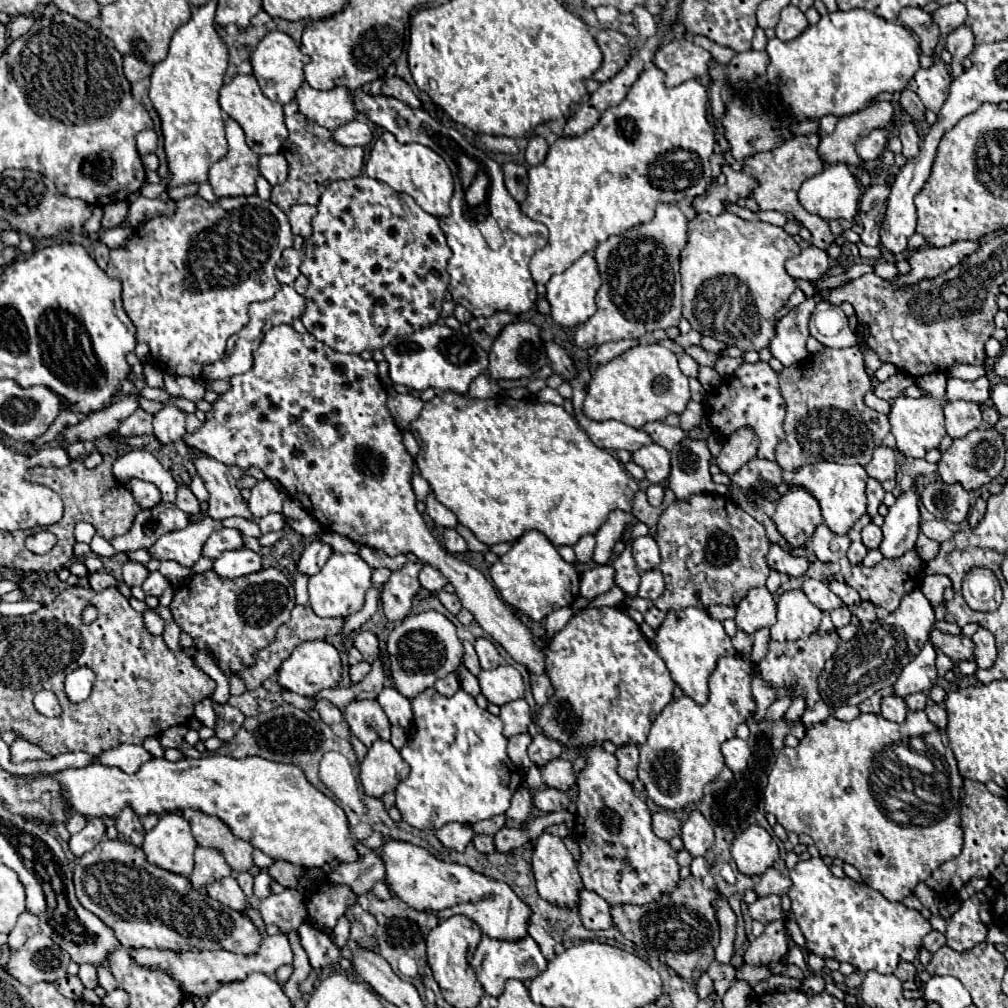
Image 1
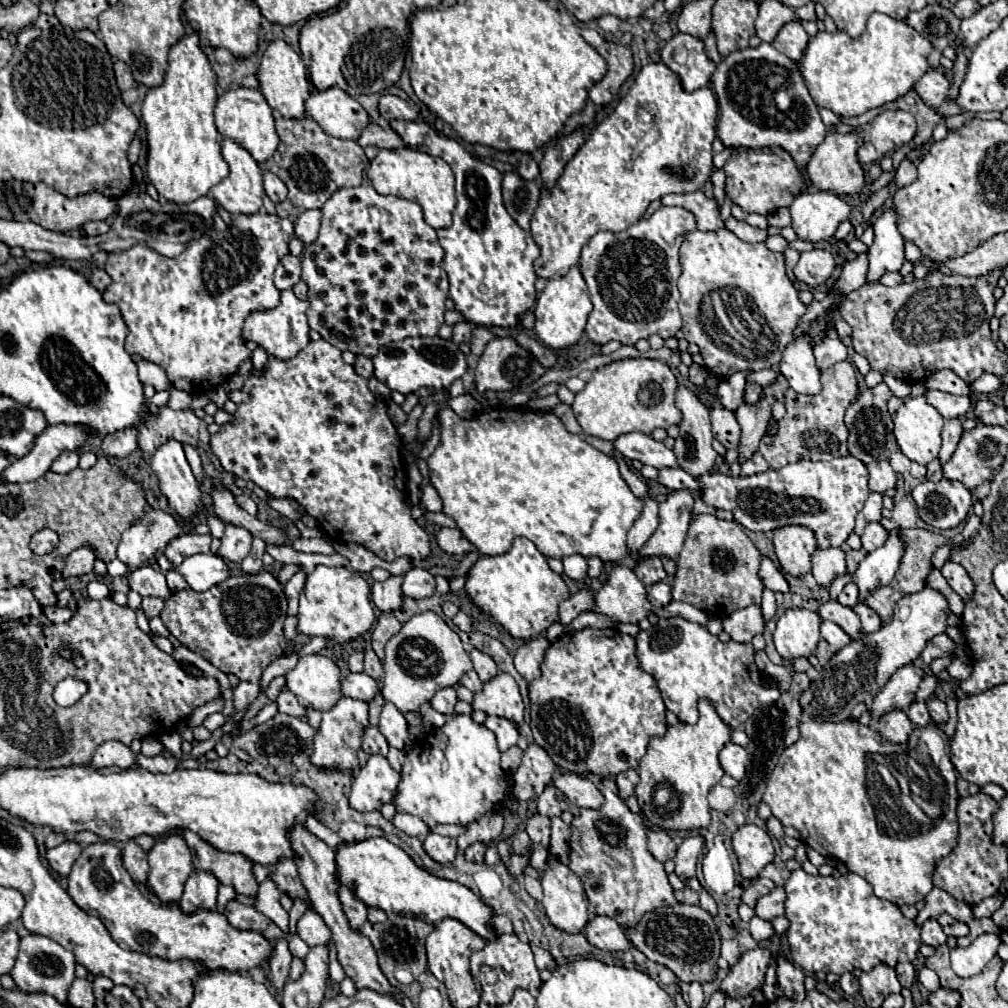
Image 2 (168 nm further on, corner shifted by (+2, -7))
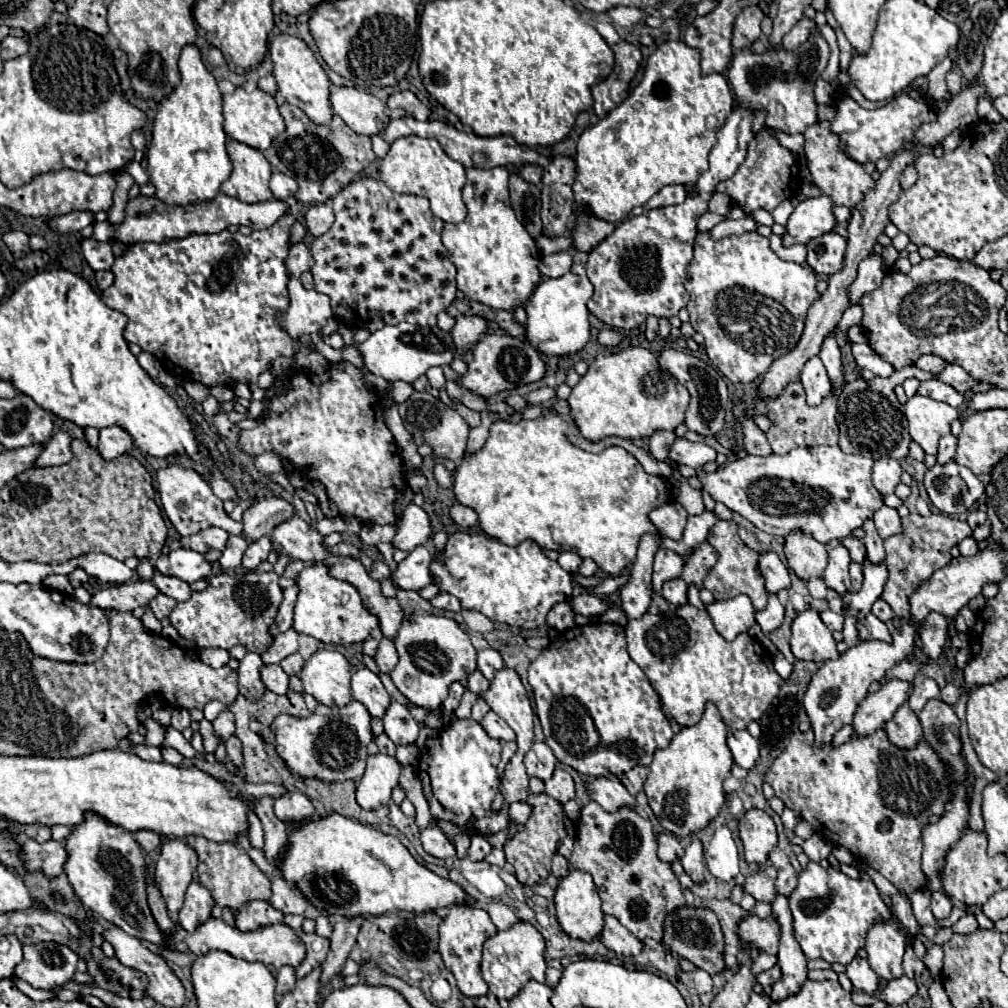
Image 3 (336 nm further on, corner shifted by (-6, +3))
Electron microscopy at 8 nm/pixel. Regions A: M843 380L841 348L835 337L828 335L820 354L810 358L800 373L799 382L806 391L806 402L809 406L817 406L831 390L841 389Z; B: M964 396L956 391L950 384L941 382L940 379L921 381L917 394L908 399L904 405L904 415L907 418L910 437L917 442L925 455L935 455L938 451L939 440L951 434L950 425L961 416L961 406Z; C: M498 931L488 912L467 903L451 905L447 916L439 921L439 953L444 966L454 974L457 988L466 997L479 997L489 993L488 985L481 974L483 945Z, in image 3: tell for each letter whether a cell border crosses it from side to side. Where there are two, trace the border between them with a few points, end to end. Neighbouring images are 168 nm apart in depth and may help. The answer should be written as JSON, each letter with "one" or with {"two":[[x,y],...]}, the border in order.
{"A":{"two":[[819,355],[818,357],[825,368],[832,389]]},"B":{"two":[[917,393],[945,401],[959,409]]},"C":"one"}

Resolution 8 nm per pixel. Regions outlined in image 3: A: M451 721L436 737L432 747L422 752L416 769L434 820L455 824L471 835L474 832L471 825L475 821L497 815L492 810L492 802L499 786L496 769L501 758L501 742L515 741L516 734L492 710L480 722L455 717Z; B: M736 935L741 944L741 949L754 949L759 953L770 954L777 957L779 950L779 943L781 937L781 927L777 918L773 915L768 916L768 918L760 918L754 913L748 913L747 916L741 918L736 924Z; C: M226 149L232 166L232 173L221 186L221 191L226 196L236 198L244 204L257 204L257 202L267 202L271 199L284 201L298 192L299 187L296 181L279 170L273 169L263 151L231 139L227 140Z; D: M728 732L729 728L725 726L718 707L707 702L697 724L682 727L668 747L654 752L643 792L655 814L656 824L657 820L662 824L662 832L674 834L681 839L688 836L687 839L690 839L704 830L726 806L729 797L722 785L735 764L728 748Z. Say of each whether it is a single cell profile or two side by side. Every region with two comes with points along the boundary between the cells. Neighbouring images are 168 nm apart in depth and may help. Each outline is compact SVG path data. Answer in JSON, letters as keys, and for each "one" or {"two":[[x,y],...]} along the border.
{"A":{"two":[[479,722],[479,725],[492,738],[500,742]]},"B":"one","C":{"two":[[273,169],[268,182],[273,198]]},"D":"one"}

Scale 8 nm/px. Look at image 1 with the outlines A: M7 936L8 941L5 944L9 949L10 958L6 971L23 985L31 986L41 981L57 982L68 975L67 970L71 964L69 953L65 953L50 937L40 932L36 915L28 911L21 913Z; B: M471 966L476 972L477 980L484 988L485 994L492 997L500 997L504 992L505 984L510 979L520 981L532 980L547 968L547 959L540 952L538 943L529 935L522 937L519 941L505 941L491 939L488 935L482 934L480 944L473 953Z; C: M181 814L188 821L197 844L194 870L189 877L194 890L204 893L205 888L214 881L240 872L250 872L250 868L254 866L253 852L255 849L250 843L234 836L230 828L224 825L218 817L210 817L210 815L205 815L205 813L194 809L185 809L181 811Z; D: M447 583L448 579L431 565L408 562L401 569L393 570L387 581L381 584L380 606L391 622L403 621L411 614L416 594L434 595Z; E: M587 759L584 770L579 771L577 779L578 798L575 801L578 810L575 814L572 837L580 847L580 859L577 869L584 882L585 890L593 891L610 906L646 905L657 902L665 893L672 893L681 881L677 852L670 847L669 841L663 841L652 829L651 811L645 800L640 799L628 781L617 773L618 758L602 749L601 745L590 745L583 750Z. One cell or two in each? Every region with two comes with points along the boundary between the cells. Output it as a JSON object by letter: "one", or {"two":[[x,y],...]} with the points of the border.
{"A":{"two":[[39,932],[32,934],[19,948],[10,954]]},"B":"one","C":{"two":[[197,846],[215,848],[234,873]]},"D":{"two":[[424,563],[417,572],[417,579],[422,591]]},"E":"one"}

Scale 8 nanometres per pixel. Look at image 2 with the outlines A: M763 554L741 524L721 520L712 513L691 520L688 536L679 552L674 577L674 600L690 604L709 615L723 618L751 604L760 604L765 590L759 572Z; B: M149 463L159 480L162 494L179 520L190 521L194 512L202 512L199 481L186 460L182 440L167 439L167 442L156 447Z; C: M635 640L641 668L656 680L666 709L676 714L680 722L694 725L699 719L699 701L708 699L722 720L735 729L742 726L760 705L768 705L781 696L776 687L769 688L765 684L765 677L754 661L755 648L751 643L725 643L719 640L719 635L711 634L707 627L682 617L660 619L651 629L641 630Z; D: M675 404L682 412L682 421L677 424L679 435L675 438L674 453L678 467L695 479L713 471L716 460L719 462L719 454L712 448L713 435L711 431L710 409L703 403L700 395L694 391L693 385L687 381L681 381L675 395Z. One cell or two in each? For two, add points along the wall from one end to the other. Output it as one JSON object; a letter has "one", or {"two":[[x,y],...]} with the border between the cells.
{"A":"one","B":"one","C":"one","D":"one"}

